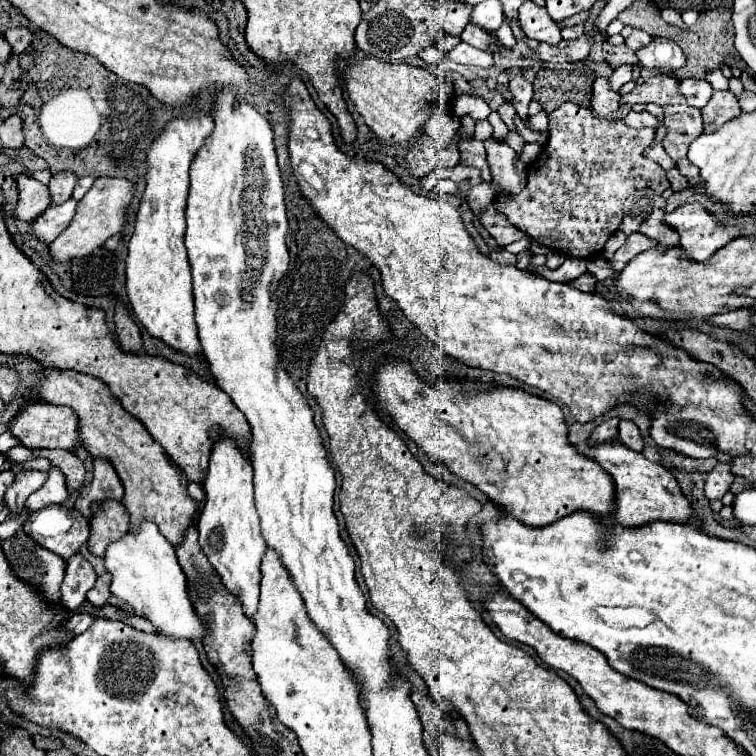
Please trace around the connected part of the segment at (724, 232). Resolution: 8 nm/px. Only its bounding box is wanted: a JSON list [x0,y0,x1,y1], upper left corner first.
[665,202,743,262]

